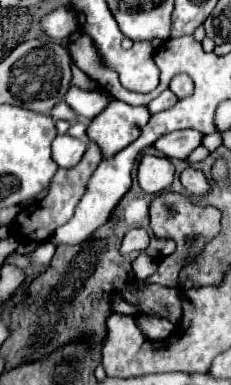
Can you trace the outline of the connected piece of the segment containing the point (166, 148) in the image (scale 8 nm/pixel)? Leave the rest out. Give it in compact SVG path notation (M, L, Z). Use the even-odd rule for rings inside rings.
M195 129L173 131L173 133L167 133L161 139L157 139L155 149L167 159L187 159L189 153L201 145L203 137L205 135Z

